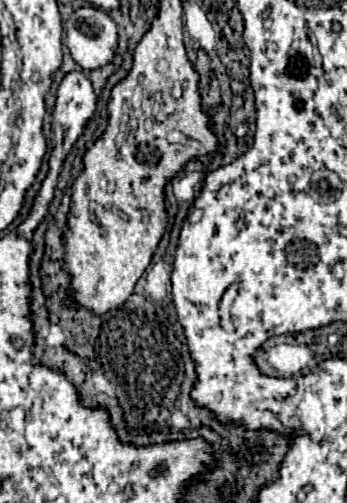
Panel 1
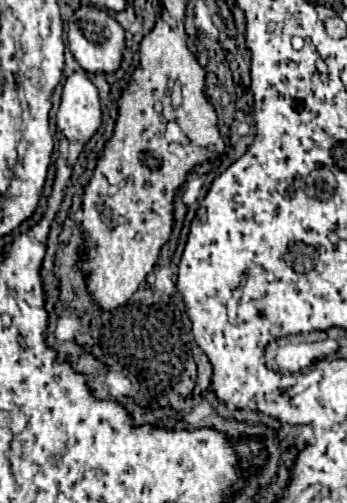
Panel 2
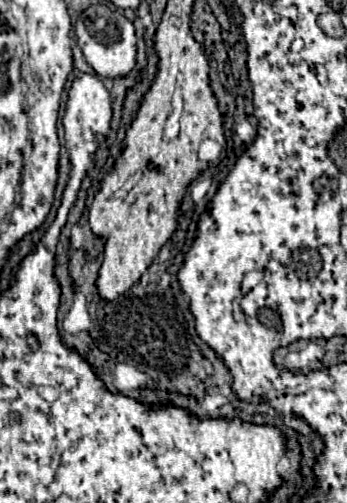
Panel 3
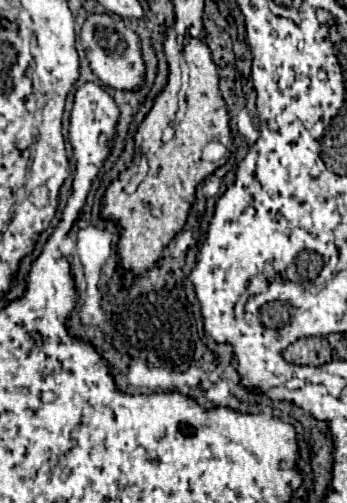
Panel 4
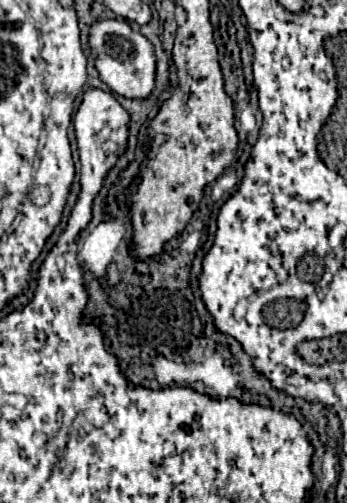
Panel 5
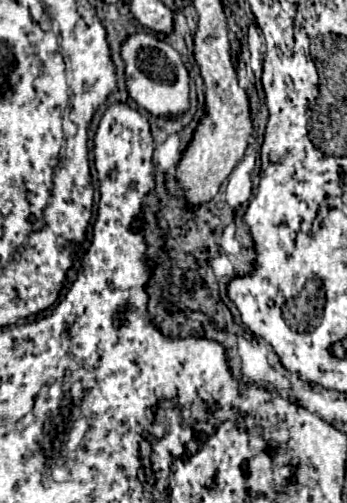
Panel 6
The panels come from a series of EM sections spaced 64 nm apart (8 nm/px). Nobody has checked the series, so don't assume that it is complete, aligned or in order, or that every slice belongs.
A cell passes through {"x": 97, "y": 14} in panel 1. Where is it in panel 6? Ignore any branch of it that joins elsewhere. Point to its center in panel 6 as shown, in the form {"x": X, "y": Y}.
{"x": 155, "y": 76}

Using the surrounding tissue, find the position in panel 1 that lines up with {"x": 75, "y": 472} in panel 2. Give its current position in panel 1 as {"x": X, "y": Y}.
{"x": 74, "y": 472}

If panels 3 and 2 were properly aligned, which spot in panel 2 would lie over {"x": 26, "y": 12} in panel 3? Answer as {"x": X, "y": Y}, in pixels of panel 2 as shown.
{"x": 28, "y": 15}

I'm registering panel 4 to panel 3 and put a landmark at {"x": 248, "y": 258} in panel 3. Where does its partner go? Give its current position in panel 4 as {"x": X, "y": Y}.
{"x": 248, "y": 257}

